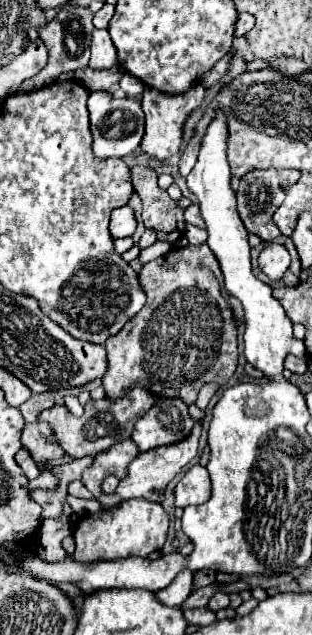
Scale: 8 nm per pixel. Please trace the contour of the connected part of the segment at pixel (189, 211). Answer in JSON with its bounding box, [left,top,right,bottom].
[184,204,206,229]

